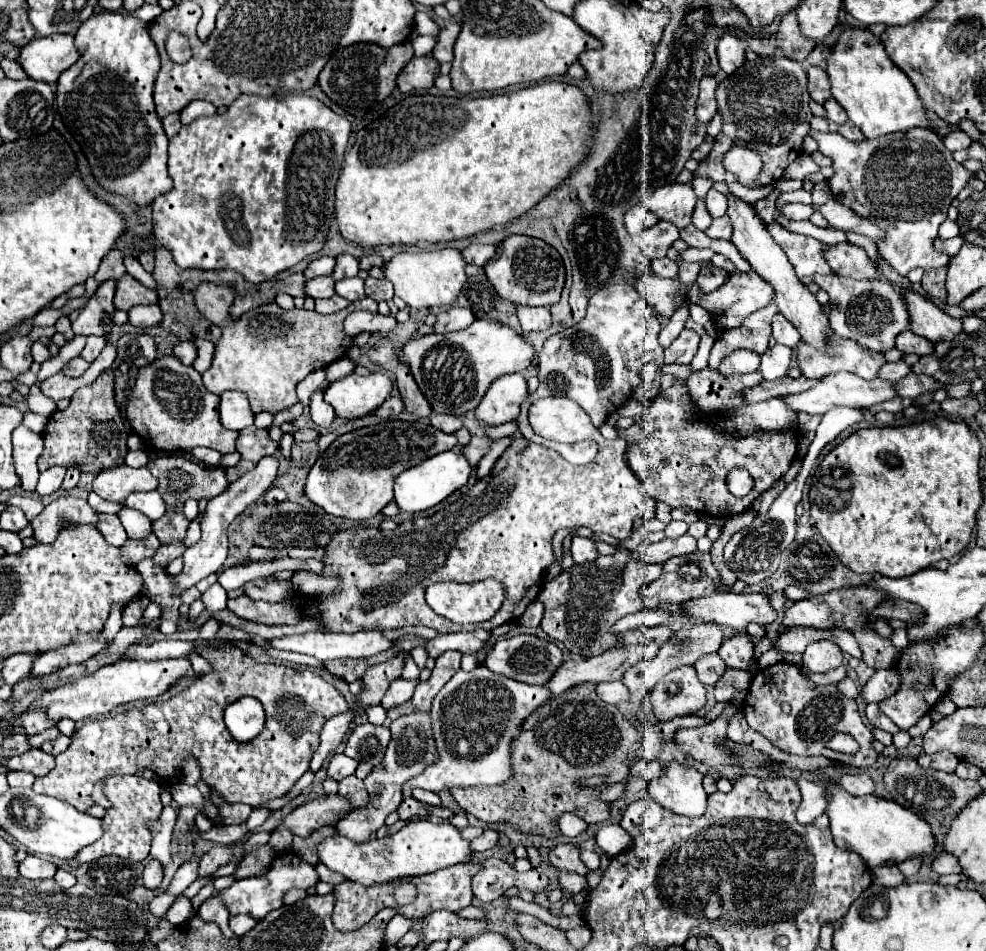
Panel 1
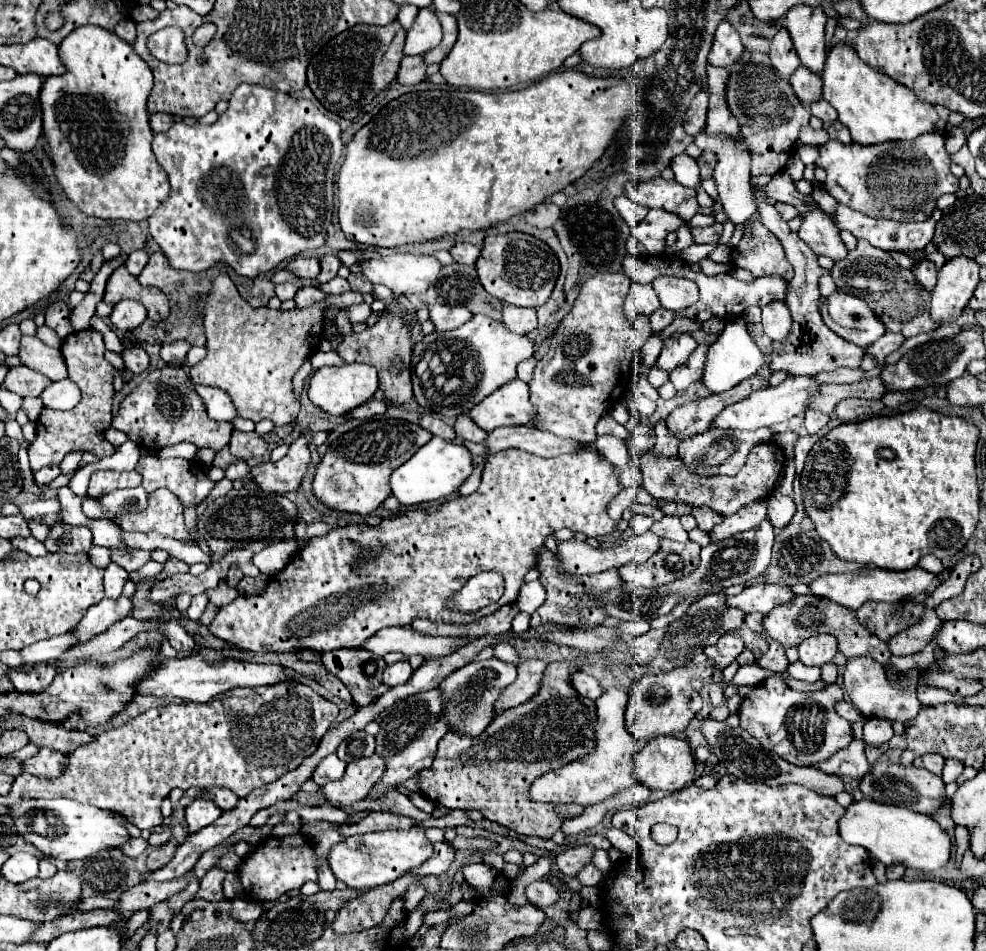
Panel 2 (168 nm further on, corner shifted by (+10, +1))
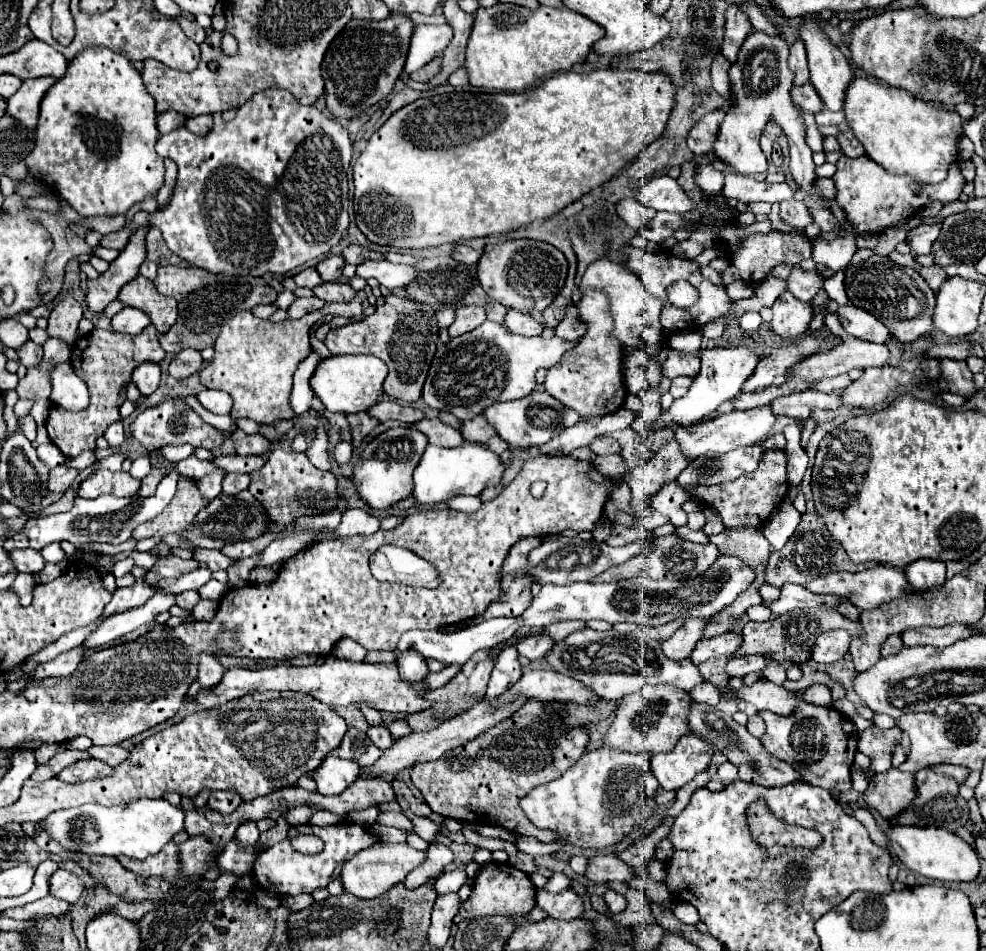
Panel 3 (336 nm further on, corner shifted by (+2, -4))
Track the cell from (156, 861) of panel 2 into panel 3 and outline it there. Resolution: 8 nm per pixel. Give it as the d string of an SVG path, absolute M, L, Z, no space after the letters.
M190 837L180 845L180 867L184 875L202 875L206 879L216 879L220 875L220 867L214 859L218 847L206 837Z

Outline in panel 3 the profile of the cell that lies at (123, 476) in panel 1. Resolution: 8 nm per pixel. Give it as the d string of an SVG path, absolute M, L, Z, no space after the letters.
M100 469L92 473L80 487L78 487L78 497L84 499L96 499L98 495L116 495L116 497L132 497L140 489L140 481L134 479L126 471L108 471Z

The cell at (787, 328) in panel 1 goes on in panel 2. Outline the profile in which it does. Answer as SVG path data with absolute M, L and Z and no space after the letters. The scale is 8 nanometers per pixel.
M778 300L778 302L770 302L768 306L762 308L762 326L764 326L764 334L770 336L772 340L782 342L792 326L792 318L790 318L790 310L788 306Z

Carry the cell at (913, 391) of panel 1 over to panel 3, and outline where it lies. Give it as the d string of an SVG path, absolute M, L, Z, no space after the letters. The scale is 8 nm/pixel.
M802 391L802 393L790 393L784 397L778 397L770 403L772 411L776 415L786 415L792 419L808 419L812 409L838 409L840 391L832 393L820 393L820 391Z

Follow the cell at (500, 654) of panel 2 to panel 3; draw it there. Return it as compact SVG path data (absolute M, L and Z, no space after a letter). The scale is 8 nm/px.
M546 633L528 635L528 637L524 637L524 639L520 639L520 641L516 643L518 653L520 653L522 657L528 657L530 661L544 657L544 655L552 649L552 645L554 645L554 639L552 639L550 635L546 635Z

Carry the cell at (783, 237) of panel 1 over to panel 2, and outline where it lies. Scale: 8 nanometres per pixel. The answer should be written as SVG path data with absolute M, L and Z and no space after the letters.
M754 222L748 236L732 250L732 262L750 270L756 278L780 274L786 282L792 280L792 264L786 260L780 240L770 230L764 230L762 222Z

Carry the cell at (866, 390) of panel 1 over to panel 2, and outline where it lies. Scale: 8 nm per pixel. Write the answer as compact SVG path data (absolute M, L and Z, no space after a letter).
M788 376L780 386L770 386L766 390L758 390L758 392L750 394L746 400L724 408L716 416L712 426L714 428L734 428L734 430L736 428L738 430L756 430L762 426L772 426L776 422L790 420L790 418L810 410L808 398L812 398L812 394L816 394L816 390L820 390L820 386L822 384L814 376Z

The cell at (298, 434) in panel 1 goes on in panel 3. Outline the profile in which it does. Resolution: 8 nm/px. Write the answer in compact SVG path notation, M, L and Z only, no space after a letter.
M280 421L280 423L272 423L272 425L262 425L260 427L260 435L264 435L268 441L280 441L290 429L294 427L294 421Z

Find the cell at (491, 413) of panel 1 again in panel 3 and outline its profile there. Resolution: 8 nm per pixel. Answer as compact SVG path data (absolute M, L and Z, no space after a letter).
M532 391L524 399L490 405L490 407L484 409L484 415L486 415L488 423L496 427L498 435L512 449L532 447L532 445L544 445L552 437L560 435L564 429L568 429L568 427L572 427L572 425L576 425L580 421L580 415L576 415L574 411L570 411L568 407L564 407L558 399L552 399L552 395L548 395L546 391Z

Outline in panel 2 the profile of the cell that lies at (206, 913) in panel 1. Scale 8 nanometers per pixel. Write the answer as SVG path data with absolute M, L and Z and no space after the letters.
M210 868L208 874L200 880L200 890L198 890L198 898L206 898L210 902L214 900L224 900L224 888L222 888L222 880L224 880L226 872L220 868Z

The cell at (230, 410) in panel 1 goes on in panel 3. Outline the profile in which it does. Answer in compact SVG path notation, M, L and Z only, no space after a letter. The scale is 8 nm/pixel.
M202 389L198 393L198 401L202 403L202 407L210 413L216 415L228 415L232 409L232 399L228 393L224 391L212 391L212 389Z

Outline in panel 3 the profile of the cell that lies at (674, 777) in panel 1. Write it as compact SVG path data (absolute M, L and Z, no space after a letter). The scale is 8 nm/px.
M694 733L682 735L670 753L652 757L652 773L662 789L678 791L698 773L706 771L714 755L712 743Z

